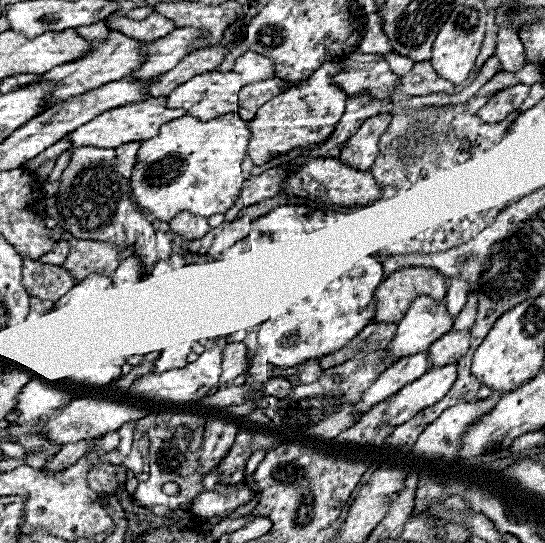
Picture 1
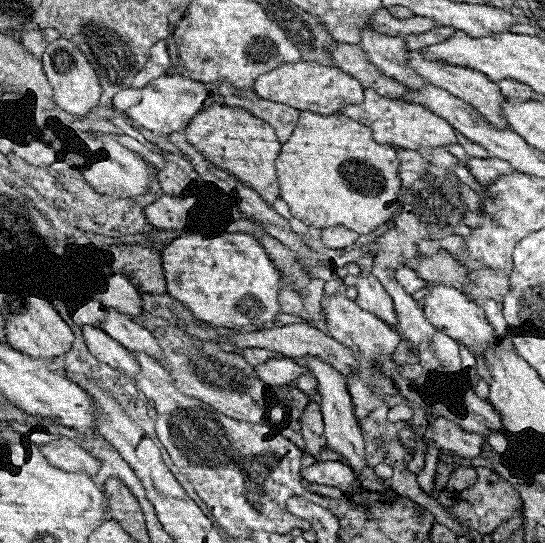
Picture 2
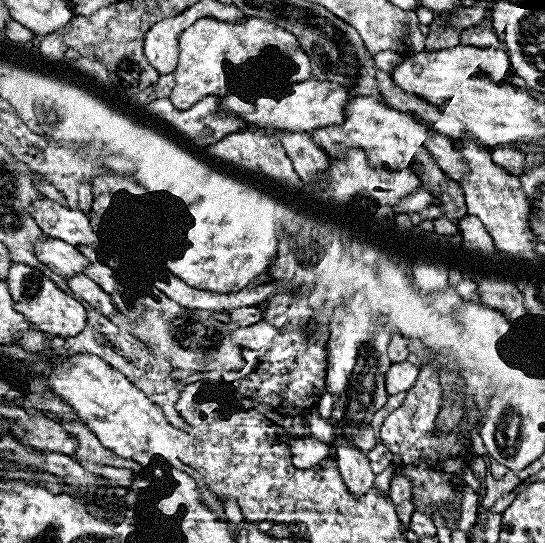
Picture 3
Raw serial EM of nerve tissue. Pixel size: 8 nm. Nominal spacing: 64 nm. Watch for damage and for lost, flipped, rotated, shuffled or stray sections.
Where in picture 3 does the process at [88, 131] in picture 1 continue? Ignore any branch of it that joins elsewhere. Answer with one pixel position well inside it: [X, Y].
[393, 140]

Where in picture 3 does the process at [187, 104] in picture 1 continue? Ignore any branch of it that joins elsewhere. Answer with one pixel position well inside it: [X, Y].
[305, 106]

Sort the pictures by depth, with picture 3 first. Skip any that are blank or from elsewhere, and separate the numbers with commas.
3, 2, 1

